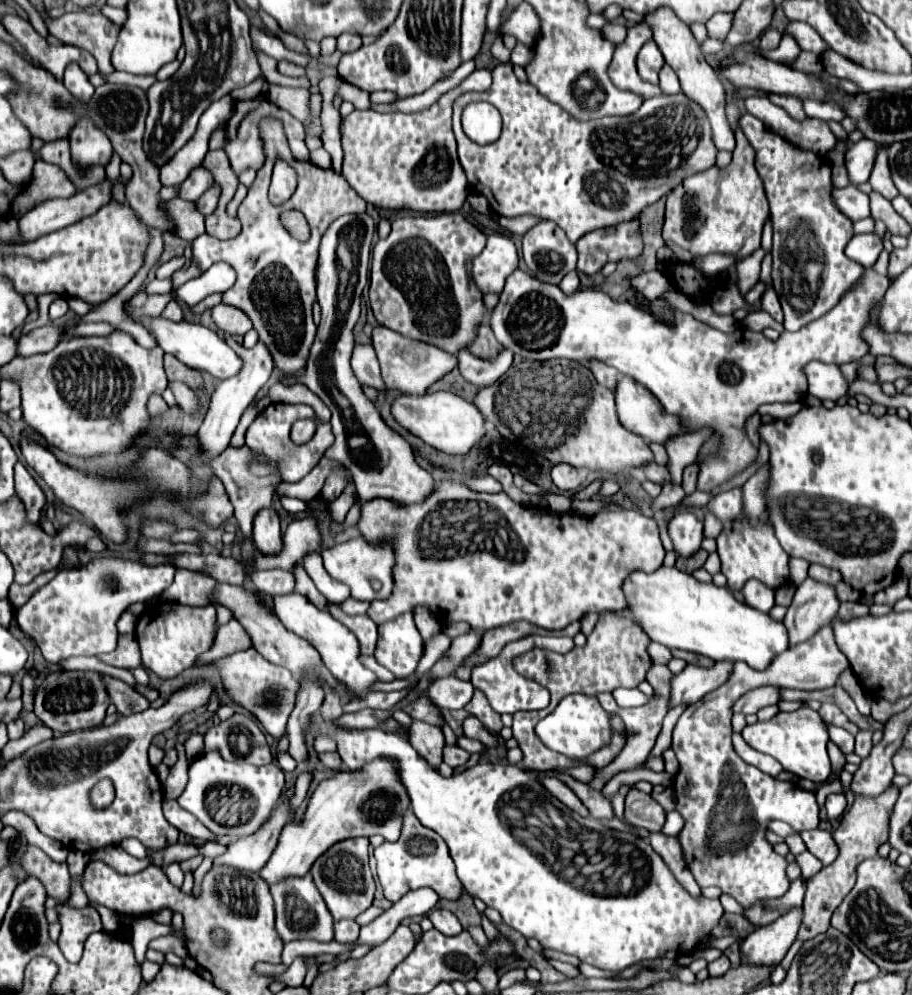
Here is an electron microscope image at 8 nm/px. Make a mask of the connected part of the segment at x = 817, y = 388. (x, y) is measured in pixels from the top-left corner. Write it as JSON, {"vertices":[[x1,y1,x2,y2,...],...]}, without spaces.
{"vertices":[[811,362,807,364,805,374,809,380,809,394,821,400,839,400,847,394,847,380,833,364]]}

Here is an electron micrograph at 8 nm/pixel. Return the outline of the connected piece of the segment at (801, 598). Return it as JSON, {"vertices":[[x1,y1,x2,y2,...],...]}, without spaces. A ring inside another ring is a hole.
{"vertices":[[807,578,795,592,795,598,785,614,783,624,789,630,791,646,811,638,827,620,837,616,839,610,837,590,829,584]]}

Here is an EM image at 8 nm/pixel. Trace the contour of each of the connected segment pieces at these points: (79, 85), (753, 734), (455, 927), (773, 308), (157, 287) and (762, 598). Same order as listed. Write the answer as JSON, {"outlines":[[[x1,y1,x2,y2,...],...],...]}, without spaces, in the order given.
{"outlines":[[[69,64,65,70,65,78,63,78,65,88,75,96,75,100,81,100,81,104,87,104,93,96,93,86,87,80,87,74,77,66,77,64]],[[799,708,789,714,779,712,771,720,755,722,753,726,745,726,741,734,751,748,773,756,783,766,783,770,787,770,799,778,807,778,813,782,825,782,833,772,829,756,827,756,827,740,829,740,827,728,825,728,821,716,811,708]],[[433,910,433,912,429,914,429,920,431,920,433,926,435,926,439,932,443,932,445,936,455,936,455,934,463,932,459,920,457,920,449,910]],[[767,288,763,298,761,298,761,308,765,312,769,312,777,322,783,322,783,312,781,312,781,304,779,304,779,298,775,294,773,288]],[[171,278,167,280,151,280,147,286,145,286,145,292,147,294,167,294,171,292,173,286,171,286]],[[749,580,743,588,741,594,745,598,745,604,759,610,759,612,769,612,775,606,775,592,771,588,767,588,763,582,759,580]]]}

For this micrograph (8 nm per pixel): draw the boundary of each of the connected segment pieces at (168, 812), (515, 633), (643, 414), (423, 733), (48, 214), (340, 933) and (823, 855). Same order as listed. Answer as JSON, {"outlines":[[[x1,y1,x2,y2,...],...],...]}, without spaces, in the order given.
{"outlines":[[[163,800,163,814,165,814,165,818,167,818,175,828,179,828,181,832,187,832,189,836,203,838,203,840,211,840,211,842,225,844,225,846,231,844,231,838,229,838,229,836,211,834,205,826,201,826,189,812,185,812,183,808,179,808,177,800]],[[527,622,487,630,483,640,481,640,481,646,473,654,469,654,461,664,471,666,471,668,481,666,487,660,495,658,507,642,513,642,513,640,519,640,519,638,525,638,525,636,533,636,533,634,553,634,553,632,547,632,543,628,535,628,533,624,527,624]],[[621,376,615,386,615,396,617,414,623,426,637,432,647,442,663,444,667,438,685,432,679,420,663,412,659,400,647,388,643,388,643,384]],[[413,720,413,724,409,726,409,740,413,744,413,748,417,748,417,752,433,766,441,764,441,750,445,746,441,728,431,728,431,724,423,724,421,720]],[[105,180,103,184,99,186,91,186,91,188,85,188,85,190,79,190,77,194,73,194,71,198,59,198,59,200,47,200,43,204,39,204,37,208,29,210,27,214,23,214,19,218,19,236,23,242,33,242,37,240,39,236,45,236,49,232,57,232,59,228,65,228,73,222,79,222,81,218,87,218,91,214,95,214,101,206,109,204,113,198,111,198,111,182]],[[339,920,335,922,335,940,337,942,353,942,359,936,359,924,355,920]],[[803,830,801,838,803,838,807,850,813,856,817,856,825,866,837,858,837,844,831,838,831,832,827,832,827,830]]]}

